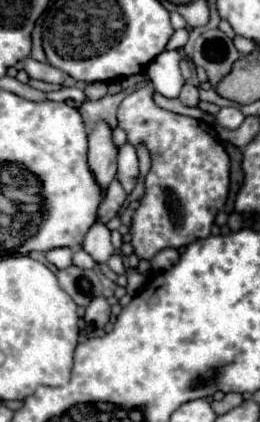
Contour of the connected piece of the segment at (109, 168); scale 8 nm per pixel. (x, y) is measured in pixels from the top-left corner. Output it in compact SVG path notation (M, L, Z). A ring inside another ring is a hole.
M98 123L88 135L88 165L100 185L102 195L108 193L110 183L116 177L116 145L112 143L112 129L106 123Z

